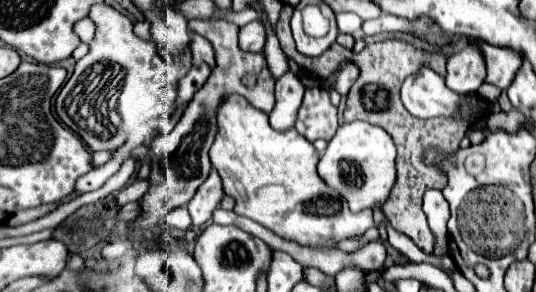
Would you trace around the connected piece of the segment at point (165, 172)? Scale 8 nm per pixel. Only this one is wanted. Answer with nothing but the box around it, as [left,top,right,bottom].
[131,20,275,256]

